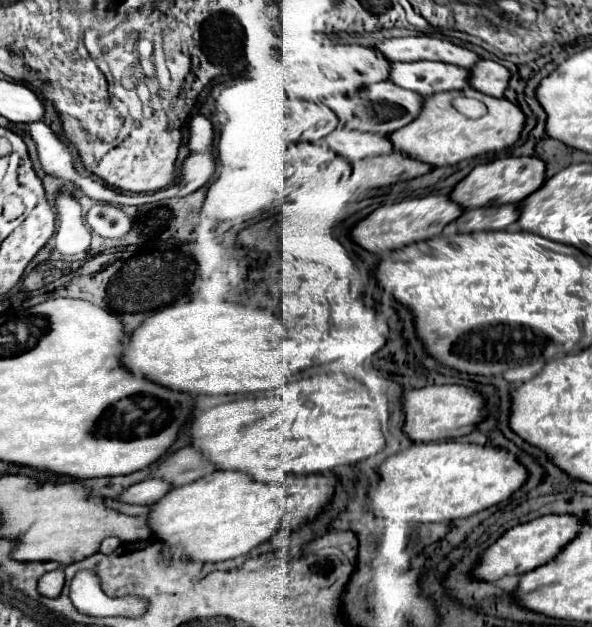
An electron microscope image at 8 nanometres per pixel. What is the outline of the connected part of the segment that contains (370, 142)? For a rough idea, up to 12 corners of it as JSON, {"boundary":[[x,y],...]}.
{"boundary":[[335,129],[323,143],[347,159],[393,151],[389,135]]}

